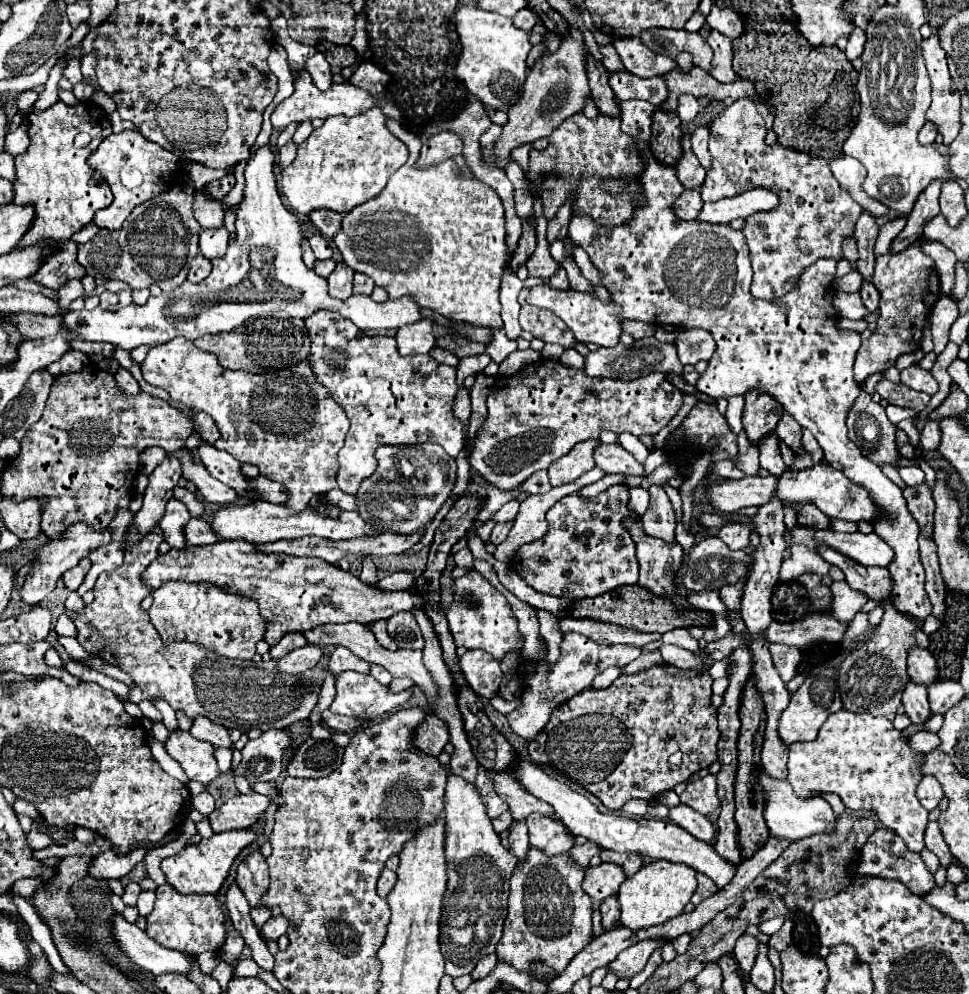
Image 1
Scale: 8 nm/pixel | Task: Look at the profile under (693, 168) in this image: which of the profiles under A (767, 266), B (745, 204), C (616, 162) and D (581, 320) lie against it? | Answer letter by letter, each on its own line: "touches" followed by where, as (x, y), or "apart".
A: touches (704, 178)
B: apart
C: apart
D: touches (678, 179)

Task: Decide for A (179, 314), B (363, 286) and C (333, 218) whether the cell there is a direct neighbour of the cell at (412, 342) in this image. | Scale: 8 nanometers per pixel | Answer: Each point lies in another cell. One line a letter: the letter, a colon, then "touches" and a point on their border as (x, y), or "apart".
A: touches (410, 323)
B: apart
C: apart

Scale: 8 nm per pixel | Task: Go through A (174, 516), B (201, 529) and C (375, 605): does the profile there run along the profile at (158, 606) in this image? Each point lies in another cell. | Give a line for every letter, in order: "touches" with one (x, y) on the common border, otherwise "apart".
A: apart
B: apart
C: touches (223, 590)

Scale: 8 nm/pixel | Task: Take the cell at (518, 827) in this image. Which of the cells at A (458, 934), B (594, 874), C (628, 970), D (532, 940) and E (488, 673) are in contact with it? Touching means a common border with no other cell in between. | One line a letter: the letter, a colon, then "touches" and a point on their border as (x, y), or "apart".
A: touches (514, 854)
B: apart
C: apart
D: touches (525, 855)
E: apart

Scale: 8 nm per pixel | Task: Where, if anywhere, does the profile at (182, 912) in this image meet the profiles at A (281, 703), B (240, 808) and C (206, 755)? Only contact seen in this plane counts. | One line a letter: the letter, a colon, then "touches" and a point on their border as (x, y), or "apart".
A: apart
B: apart
C: apart

